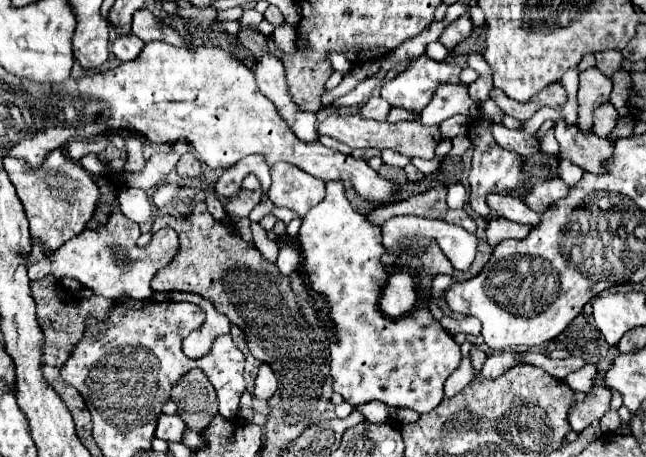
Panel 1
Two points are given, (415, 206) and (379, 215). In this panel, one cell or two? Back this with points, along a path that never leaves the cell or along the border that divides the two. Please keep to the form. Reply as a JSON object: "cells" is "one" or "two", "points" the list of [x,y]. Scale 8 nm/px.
{"cells":"one","points":[[397,208]]}

